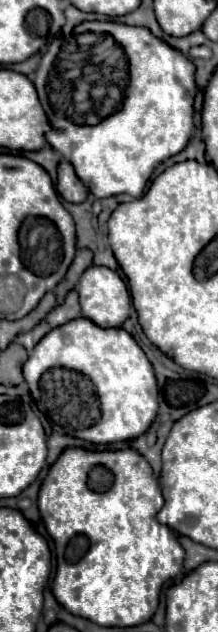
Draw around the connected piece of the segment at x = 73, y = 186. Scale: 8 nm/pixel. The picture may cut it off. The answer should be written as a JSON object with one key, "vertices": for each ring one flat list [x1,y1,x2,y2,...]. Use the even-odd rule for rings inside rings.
{"vertices":[[65,159,57,167,57,191,69,203,83,203,87,199,85,185,77,177,73,165]]}

